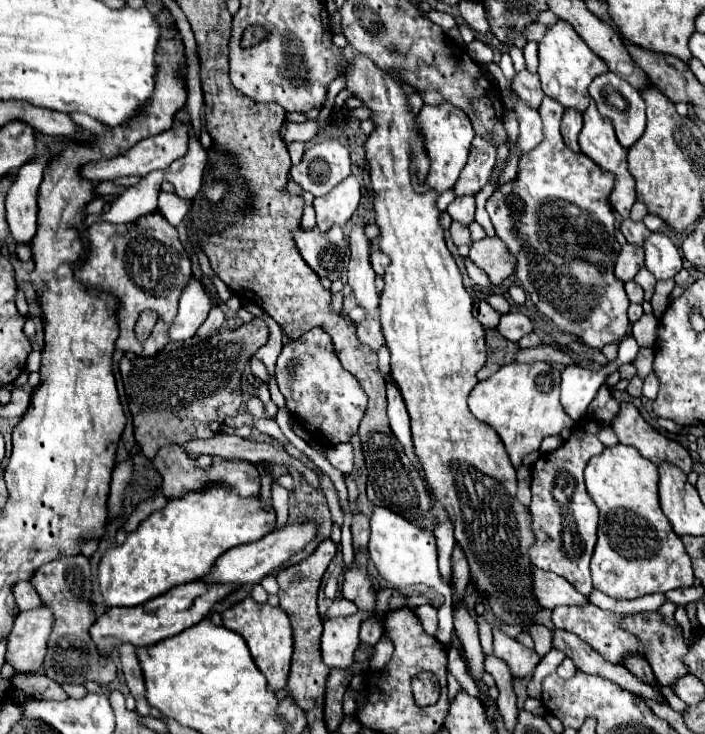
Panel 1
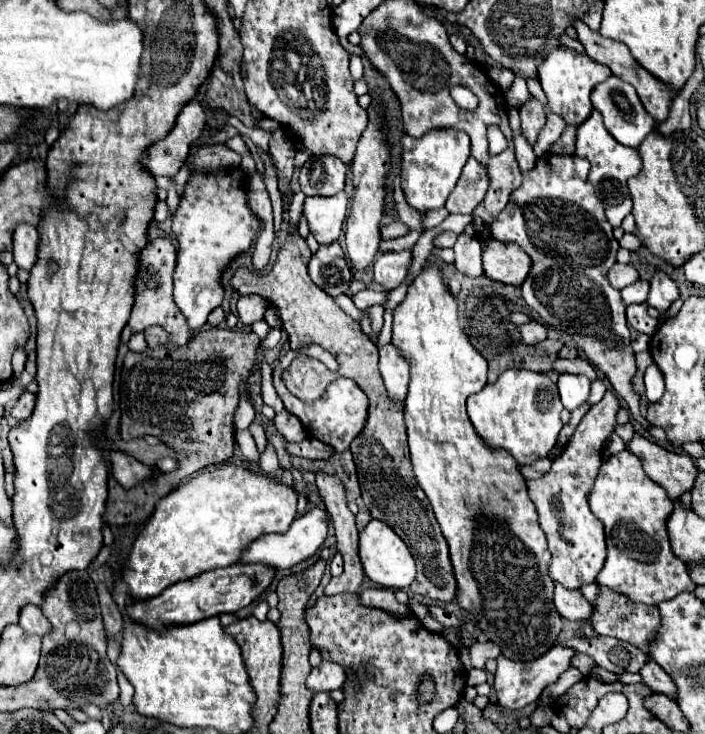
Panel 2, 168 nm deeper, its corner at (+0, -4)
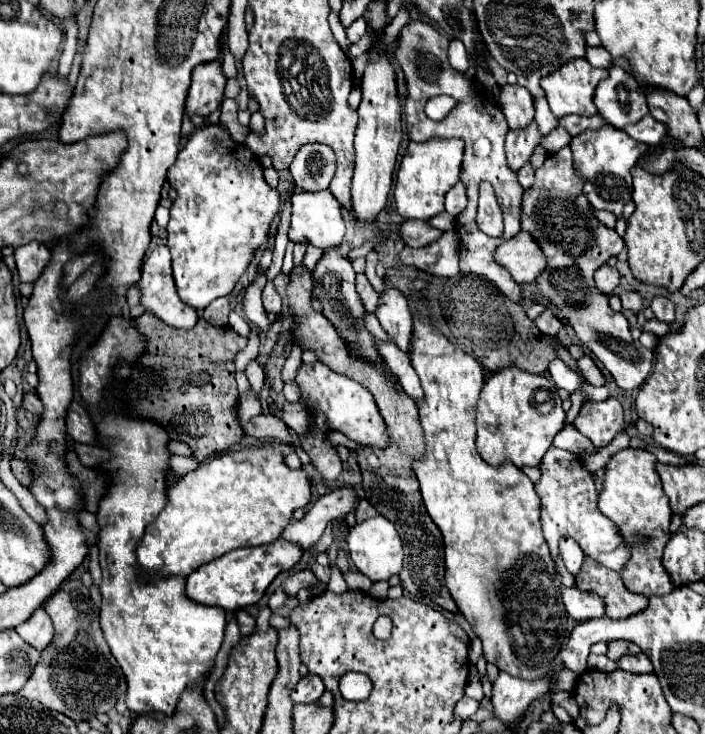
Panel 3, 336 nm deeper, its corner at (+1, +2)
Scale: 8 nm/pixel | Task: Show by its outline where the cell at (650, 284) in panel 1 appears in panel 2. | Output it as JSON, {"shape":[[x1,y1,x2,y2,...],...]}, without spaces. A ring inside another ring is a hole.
{"shape":[[595,109,591,113,591,117,577,127,577,149,575,149,575,155,577,157,585,157,591,163,589,183,595,187,599,199,603,201,607,221,613,227,619,227,623,217,631,213,631,205,633,203,631,203,631,197,629,197,629,191,627,191,627,179,635,177,641,171,641,157,637,153,639,153,637,149,623,147,621,143,617,143,617,139,613,139,613,135,603,125,601,113,595,111]]}

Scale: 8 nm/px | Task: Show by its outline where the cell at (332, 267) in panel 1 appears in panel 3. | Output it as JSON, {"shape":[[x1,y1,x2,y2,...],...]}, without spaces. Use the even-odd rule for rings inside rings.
{"shape":[[328,249,320,261,316,263,314,271,312,271,312,279,314,279,314,297,322,301,324,305,324,315,332,321,332,325,336,329,340,329,340,335,344,337,344,341,350,345,350,349,354,349,354,353,364,355,368,361,382,361,382,357,376,351,376,345,372,341,370,331,364,327,364,307,362,301,356,293,356,273,352,269,350,259,342,257,336,249]]}

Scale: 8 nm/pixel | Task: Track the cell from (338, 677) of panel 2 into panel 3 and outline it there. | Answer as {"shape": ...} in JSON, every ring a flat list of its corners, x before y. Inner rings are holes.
{"shape":[[308,673,298,681,298,685,292,691,292,701,294,703,312,703,318,701,320,695,324,693,324,681,320,681,318,675]]}

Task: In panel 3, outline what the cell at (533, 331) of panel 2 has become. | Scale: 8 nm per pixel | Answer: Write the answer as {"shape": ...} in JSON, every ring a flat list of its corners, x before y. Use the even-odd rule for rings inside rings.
{"shape":[[544,311,542,315,538,315,538,317,534,319,534,325,536,325,544,335,556,335,556,333,560,331,560,327,562,327,562,323,560,323,550,311]]}

